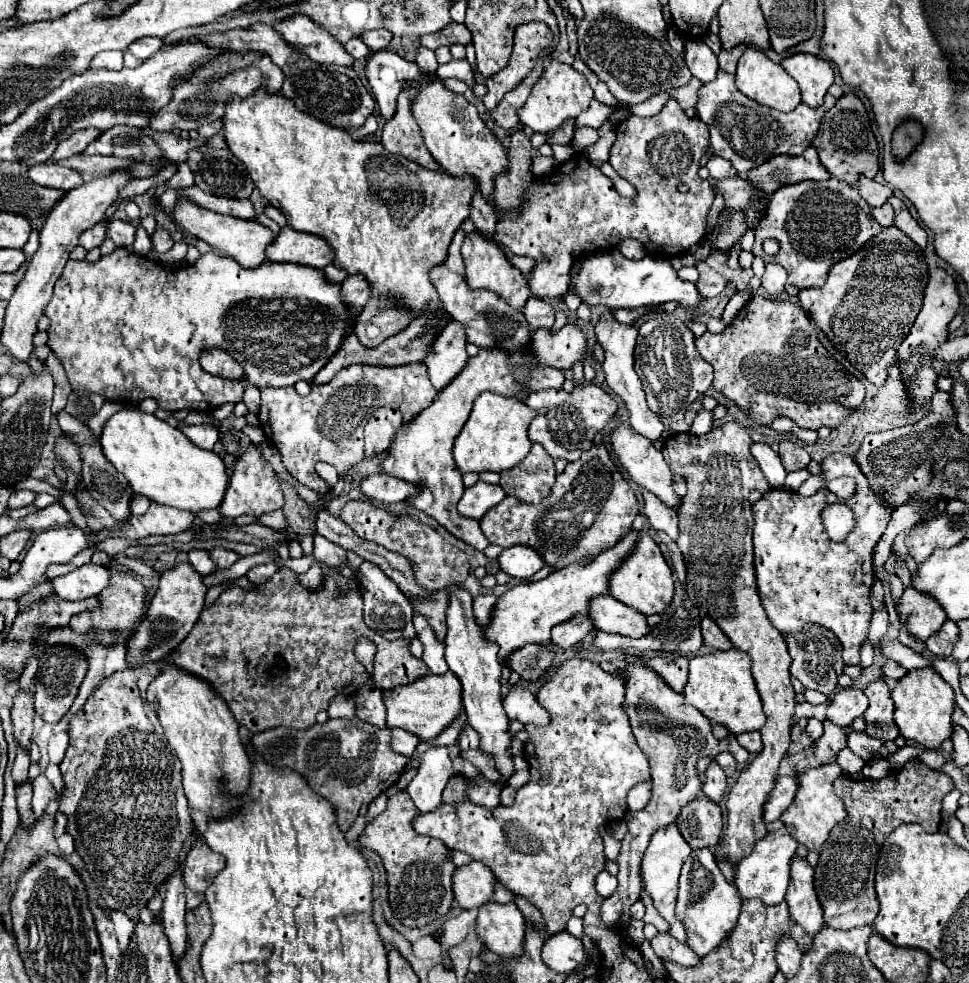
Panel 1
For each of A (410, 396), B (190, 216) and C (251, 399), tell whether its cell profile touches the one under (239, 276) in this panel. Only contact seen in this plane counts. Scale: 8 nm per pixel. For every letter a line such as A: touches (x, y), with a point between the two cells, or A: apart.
A: touches (276, 386)
B: touches (237, 260)
C: touches (248, 387)

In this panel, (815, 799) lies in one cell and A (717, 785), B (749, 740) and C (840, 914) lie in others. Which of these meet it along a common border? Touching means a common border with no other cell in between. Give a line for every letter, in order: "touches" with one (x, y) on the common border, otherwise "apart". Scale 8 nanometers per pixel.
A: apart
B: apart
C: touches (837, 795)

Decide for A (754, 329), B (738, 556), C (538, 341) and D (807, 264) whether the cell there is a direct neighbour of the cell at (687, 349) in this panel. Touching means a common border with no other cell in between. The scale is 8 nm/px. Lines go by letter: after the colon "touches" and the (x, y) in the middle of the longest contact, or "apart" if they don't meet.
A: touches (705, 360)
B: touches (676, 433)
C: apart
D: apart

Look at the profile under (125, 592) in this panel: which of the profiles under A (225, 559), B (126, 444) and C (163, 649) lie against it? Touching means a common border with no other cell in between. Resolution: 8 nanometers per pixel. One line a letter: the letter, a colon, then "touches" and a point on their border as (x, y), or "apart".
A: apart
B: apart
C: touches (139, 623)

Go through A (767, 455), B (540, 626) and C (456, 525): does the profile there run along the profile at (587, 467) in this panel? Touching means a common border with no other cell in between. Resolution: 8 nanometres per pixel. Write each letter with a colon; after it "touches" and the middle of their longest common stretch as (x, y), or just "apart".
A: apart
B: touches (594, 556)
C: touches (483, 533)

